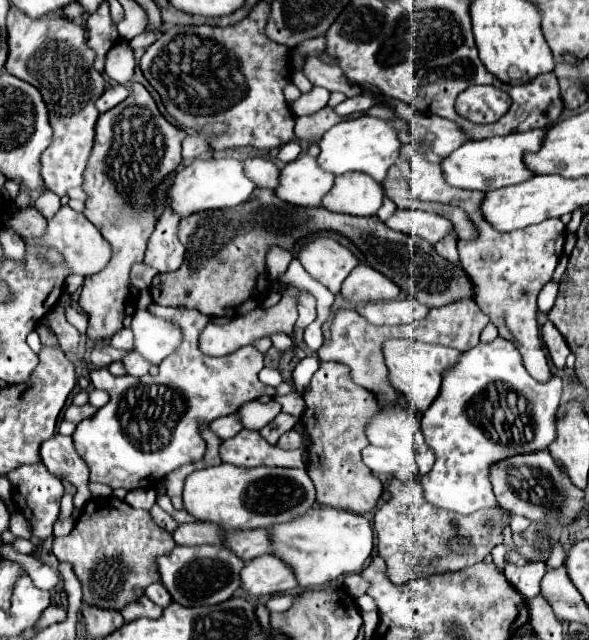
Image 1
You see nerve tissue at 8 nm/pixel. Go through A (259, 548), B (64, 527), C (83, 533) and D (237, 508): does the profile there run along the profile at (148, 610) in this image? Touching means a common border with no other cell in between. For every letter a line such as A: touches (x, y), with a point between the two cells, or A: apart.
A: apart
B: apart
C: touches (131, 602)
D: apart

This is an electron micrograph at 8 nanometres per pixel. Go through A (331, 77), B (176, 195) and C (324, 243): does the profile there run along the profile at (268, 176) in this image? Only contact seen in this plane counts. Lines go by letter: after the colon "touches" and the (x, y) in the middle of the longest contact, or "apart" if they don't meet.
A: apart
B: touches (247, 173)
C: apart

